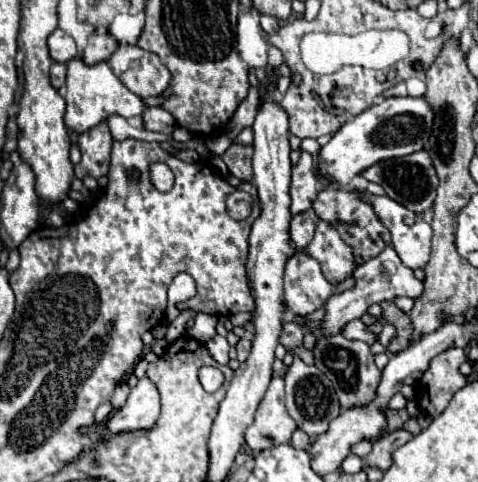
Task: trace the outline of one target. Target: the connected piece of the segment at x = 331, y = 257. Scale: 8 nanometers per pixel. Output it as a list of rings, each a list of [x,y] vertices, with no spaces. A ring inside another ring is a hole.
[[[327,221],[317,223],[315,237],[303,249],[303,253],[313,257],[321,265],[323,275],[333,285],[345,281],[347,277],[351,277],[353,269],[357,267],[351,247],[339,237],[337,229]]]

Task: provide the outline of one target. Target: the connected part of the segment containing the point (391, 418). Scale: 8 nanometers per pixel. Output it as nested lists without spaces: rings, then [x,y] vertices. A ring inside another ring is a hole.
[[[385,409],[385,415],[387,415],[387,421],[389,425],[385,427],[385,433],[391,433],[391,431],[397,431],[397,429],[403,429],[405,421],[411,419],[409,411],[407,409],[399,409],[399,411],[393,411],[393,409]]]

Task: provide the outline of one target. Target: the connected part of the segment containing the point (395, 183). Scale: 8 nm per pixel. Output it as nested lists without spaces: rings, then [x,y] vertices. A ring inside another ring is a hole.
[[[417,151],[413,155],[399,157],[399,159],[379,161],[377,165],[371,165],[369,169],[365,169],[365,173],[361,173],[361,175],[371,183],[381,185],[385,189],[387,197],[391,197],[393,201],[405,205],[409,211],[415,211],[415,213],[423,213],[433,205],[435,191],[439,185],[437,173],[433,169],[433,163],[431,163],[431,157],[427,151]]]

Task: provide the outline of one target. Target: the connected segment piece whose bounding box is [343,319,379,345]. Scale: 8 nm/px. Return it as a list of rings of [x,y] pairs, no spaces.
[[[361,319],[351,321],[351,323],[343,329],[343,335],[345,335],[347,339],[361,339],[361,341],[365,341],[367,345],[373,345],[373,343],[379,341],[379,335],[373,333],[373,331],[369,331],[367,325],[365,325]]]

